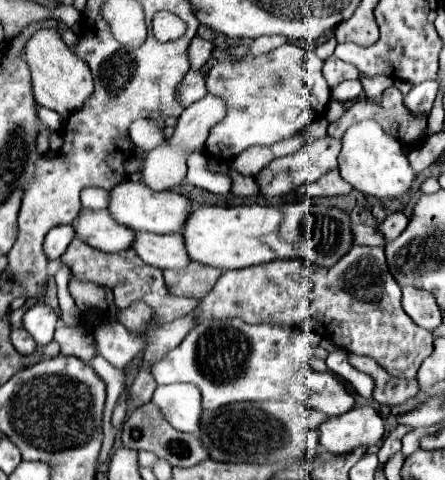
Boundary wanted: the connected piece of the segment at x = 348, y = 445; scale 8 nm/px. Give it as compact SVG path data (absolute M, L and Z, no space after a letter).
M354 406L350 412L322 422L320 446L334 454L346 454L356 446L372 446L384 434L384 424L374 406Z

